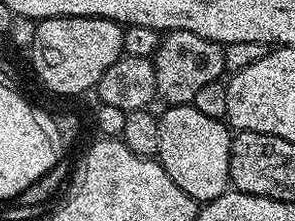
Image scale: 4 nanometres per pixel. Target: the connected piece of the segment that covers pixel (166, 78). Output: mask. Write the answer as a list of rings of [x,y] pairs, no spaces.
[[[178,29],[166,32],[151,58],[155,69],[157,95],[166,106],[188,105],[207,83],[222,80],[226,72],[225,50],[220,41]]]

